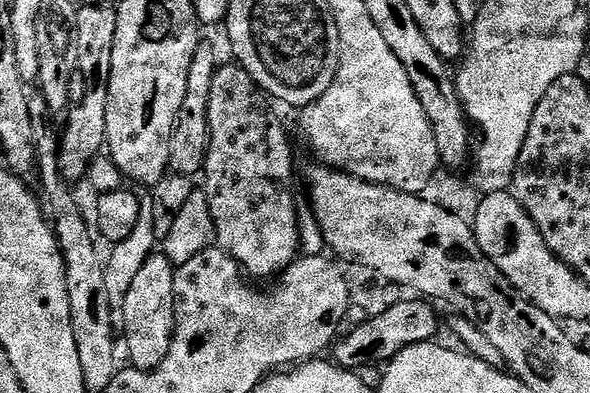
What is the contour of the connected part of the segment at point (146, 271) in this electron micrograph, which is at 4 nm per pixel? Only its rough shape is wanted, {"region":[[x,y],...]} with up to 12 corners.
{"region":[[152,253],[121,314],[130,364],[156,369],[175,334],[176,266]]}

